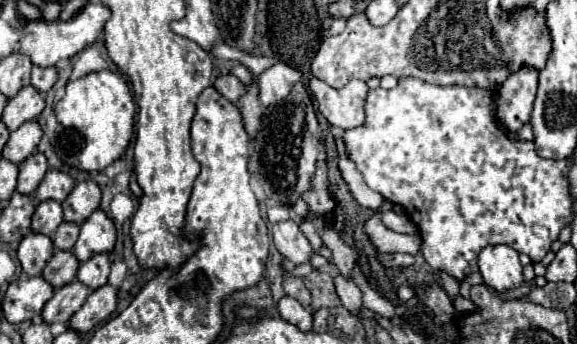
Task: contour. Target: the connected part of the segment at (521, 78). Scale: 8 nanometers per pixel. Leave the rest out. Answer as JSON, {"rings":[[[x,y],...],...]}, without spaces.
{"rings":[[[520,67],[514,71],[498,91],[498,119],[500,123],[516,133],[532,113],[532,103],[538,89],[538,69]]]}

